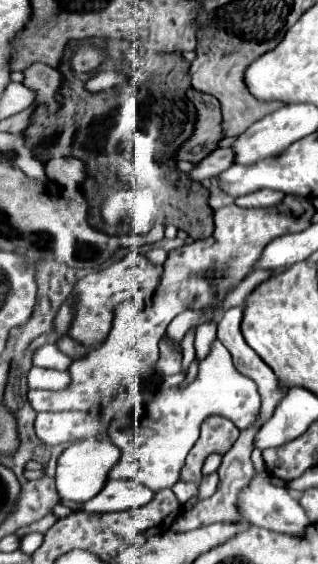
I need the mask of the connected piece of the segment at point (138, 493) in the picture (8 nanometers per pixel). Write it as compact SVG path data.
M109 479L105 487L87 503L83 503L83 511L89 513L105 513L105 511L123 511L123 509L137 509L147 505L153 499L155 491L149 491L147 487L129 481Z

